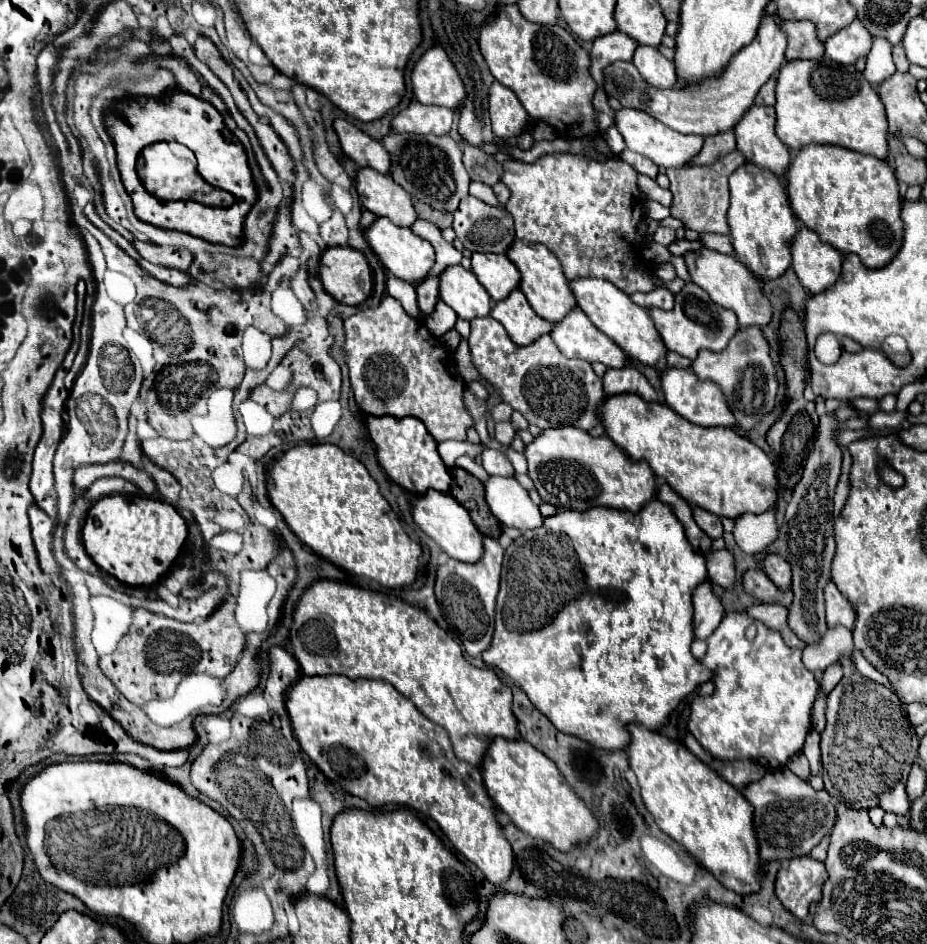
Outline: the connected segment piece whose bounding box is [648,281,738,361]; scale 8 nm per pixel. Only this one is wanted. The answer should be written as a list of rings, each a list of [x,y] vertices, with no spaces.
[[[690,281],[682,287],[680,293],[676,293],[672,311],[662,311],[658,307],[652,307],[648,311],[650,311],[650,317],[662,337],[666,349],[674,351],[682,357],[688,357],[690,361],[696,357],[696,353],[700,349],[722,351],[728,345],[728,341],[734,337],[734,333],[738,331],[738,321],[736,321],[734,313],[730,313],[728,309],[722,309],[720,305],[710,301],[708,293]]]

